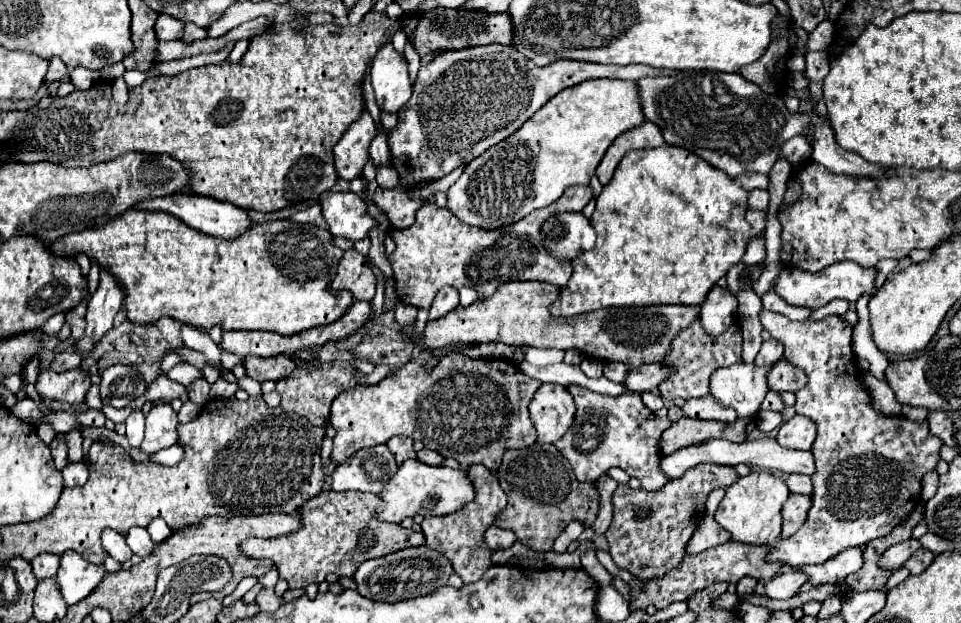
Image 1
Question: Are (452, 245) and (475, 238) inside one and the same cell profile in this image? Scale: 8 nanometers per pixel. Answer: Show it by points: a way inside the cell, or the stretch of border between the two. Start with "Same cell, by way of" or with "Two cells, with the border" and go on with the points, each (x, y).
Same cell, by way of (464, 238)

